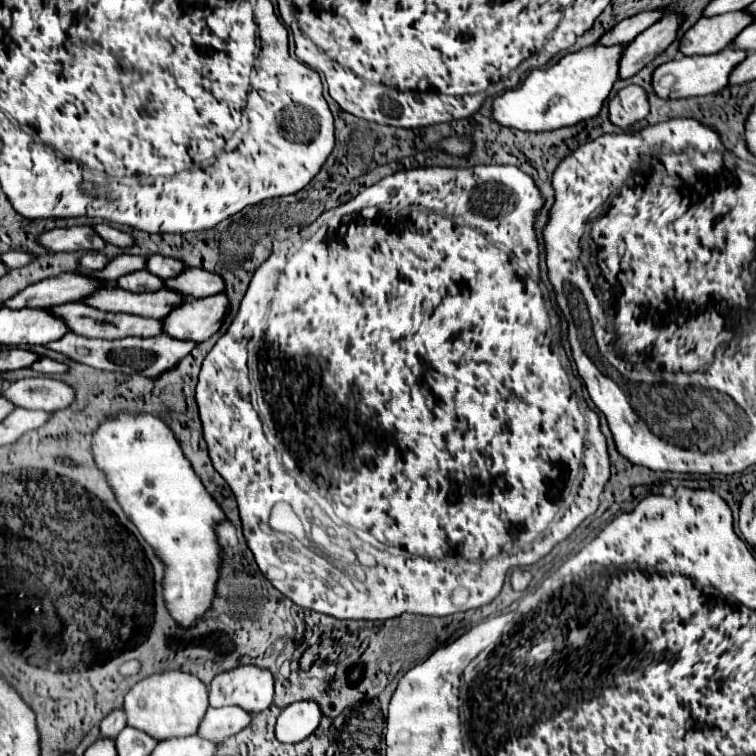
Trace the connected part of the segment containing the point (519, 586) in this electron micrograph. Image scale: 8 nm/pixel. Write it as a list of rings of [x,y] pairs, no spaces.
[[[516,569],[516,571],[512,573],[510,581],[512,581],[514,591],[524,591],[524,589],[530,585],[530,581],[532,581],[532,573],[530,573],[528,569]]]

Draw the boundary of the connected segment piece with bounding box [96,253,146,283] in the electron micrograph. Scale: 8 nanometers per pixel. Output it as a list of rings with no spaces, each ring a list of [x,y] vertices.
[[[120,255],[116,259],[110,261],[110,265],[106,265],[106,269],[98,271],[96,277],[102,277],[104,281],[118,281],[118,277],[126,275],[126,273],[132,273],[132,271],[140,271],[146,267],[146,257],[140,257],[140,255]]]

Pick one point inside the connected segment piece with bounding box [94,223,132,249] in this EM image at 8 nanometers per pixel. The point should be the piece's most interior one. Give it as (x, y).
(111, 234)

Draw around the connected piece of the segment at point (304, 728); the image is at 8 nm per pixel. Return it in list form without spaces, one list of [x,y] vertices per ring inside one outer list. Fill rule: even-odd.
[[[296,701],[282,709],[276,723],[276,737],[282,743],[298,743],[310,737],[322,723],[322,709],[316,701]]]

